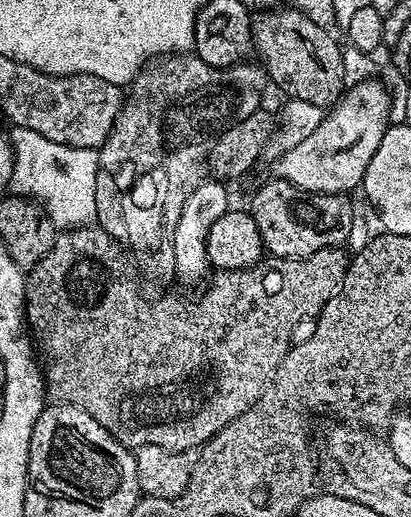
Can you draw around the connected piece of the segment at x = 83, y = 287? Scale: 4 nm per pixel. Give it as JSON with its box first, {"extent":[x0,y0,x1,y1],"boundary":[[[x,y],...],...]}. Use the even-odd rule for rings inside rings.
{"extent":[25,223,350,453],"boundary":[[[90,223],[58,232],[51,251],[43,255],[43,259],[34,269],[28,270],[25,286],[27,325],[43,366],[45,392],[54,402],[74,405],[87,411],[87,415],[91,415],[91,419],[95,419],[99,427],[103,427],[120,445],[125,445],[128,449],[136,451],[145,445],[154,445],[170,449],[173,453],[185,453],[193,448],[196,450],[215,435],[218,426],[223,425],[233,414],[242,412],[251,403],[255,403],[255,399],[268,390],[267,379],[273,373],[274,365],[277,365],[278,358],[287,355],[290,345],[294,344],[293,332],[300,327],[301,321],[308,322],[316,318],[322,307],[341,289],[350,262],[344,252],[346,253],[344,248],[334,247],[315,251],[315,255],[310,257],[262,259],[246,269],[223,269],[214,272],[211,280],[204,286],[205,294],[198,301],[188,301],[185,297],[157,297],[152,301],[149,297],[141,297],[141,285],[137,282],[139,265],[133,254],[114,237],[107,235],[107,231]]]}

